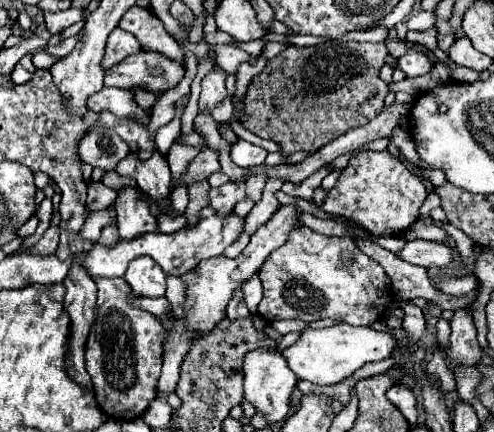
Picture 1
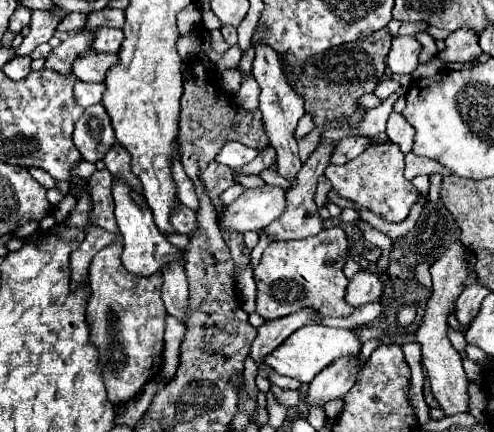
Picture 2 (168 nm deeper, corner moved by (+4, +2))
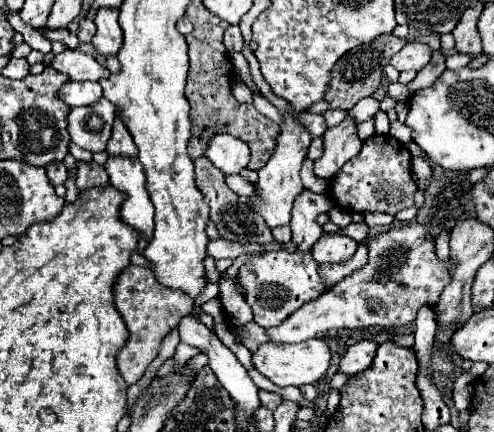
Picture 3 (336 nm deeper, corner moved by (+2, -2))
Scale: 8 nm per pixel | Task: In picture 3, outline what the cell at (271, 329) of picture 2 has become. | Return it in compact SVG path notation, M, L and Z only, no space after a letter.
M420 224L396 226L368 242L370 260L364 268L342 278L330 292L318 300L310 300L292 312L280 326L268 328L270 342L304 342L310 338L326 338L338 330L380 326L404 326L416 320L416 310L426 304L434 306L442 288L450 282L450 260L440 262L434 254L434 240Z

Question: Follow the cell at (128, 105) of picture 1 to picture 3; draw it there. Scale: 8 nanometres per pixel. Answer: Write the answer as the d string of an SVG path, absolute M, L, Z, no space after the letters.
M66 82L58 96L62 96L62 100L72 108L92 106L102 98L102 86L98 82Z

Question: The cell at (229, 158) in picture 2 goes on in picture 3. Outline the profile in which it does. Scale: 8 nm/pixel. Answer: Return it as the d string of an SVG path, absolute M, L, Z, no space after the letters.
M218 134L210 140L206 158L224 174L240 174L250 162L250 148L230 134Z

